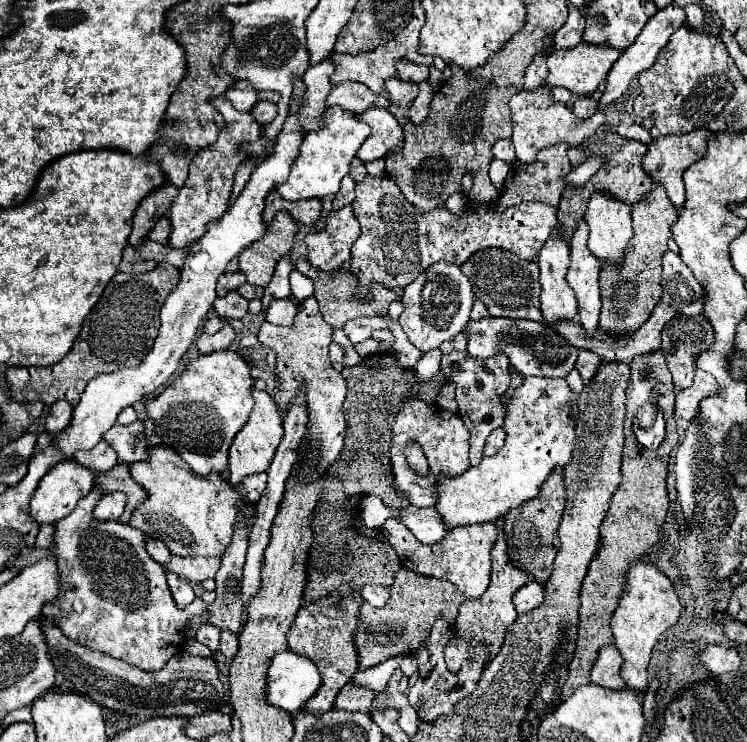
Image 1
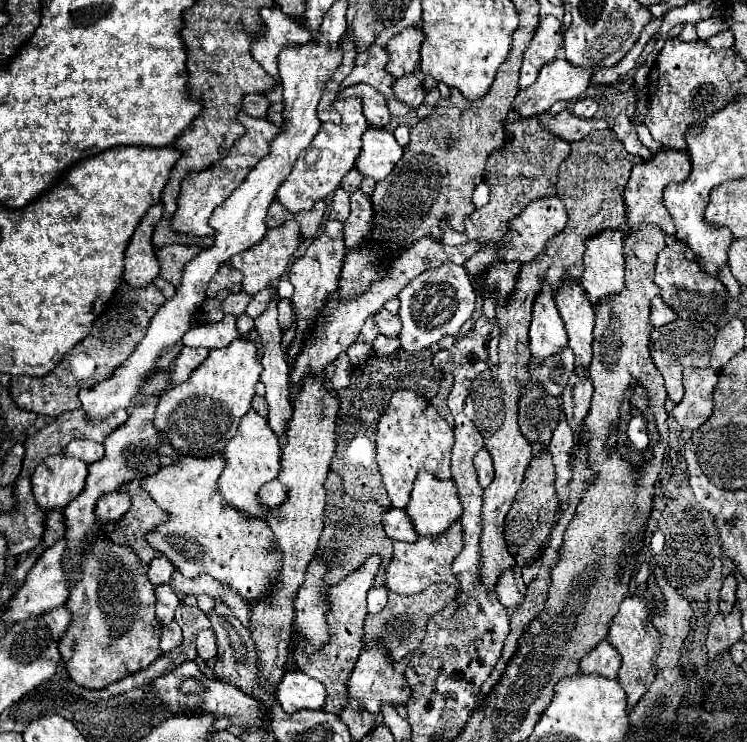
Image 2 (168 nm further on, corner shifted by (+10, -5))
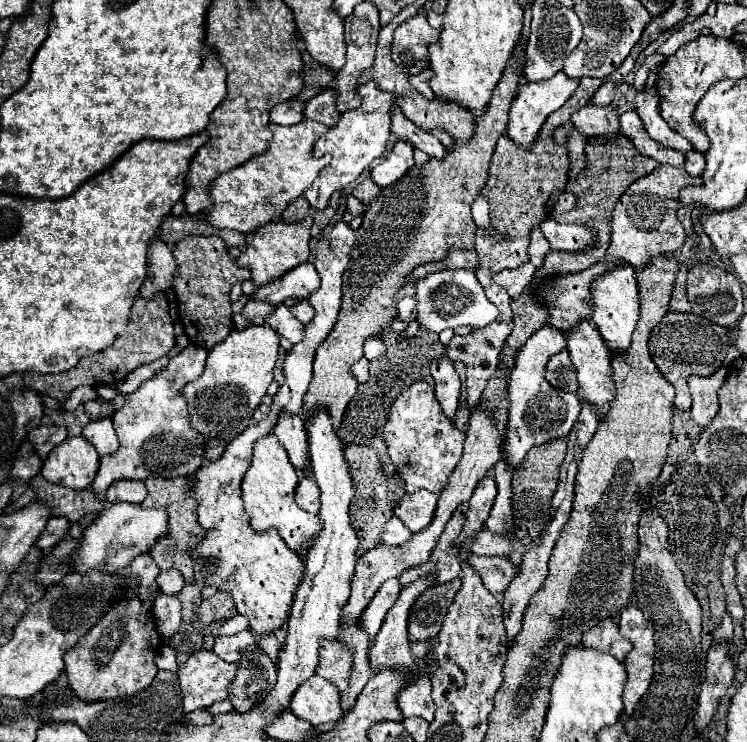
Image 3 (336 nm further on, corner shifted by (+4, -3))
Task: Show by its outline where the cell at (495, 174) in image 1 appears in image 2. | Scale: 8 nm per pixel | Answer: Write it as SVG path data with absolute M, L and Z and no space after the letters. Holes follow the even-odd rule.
M481 182L473 192L473 204L475 208L483 208L489 202L489 188L485 182Z

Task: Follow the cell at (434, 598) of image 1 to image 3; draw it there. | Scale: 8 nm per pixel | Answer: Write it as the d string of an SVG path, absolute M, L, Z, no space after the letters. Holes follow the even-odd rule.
M455 580L455 584L437 584L415 600L409 612L409 642L427 642L439 634L447 608L459 588L459 580Z

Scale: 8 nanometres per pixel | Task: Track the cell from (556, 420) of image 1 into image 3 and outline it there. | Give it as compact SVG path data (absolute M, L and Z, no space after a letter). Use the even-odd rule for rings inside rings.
M417 490L415 494L405 494L397 506L395 506L395 516L403 520L403 524L411 532L421 532L431 524L431 518L435 518L435 504L437 504L437 494L427 492L427 490Z

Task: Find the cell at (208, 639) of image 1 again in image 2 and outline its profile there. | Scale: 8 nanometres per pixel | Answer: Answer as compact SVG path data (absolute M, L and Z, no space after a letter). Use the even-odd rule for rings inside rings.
M203 630L197 640L197 654L203 658L203 660L211 660L217 656L217 640L215 640L215 634L213 630Z

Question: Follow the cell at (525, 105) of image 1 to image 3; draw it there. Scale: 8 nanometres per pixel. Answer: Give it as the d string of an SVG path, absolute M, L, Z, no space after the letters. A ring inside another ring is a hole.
M587 104L583 110L577 110L571 116L571 122L583 136L599 136L619 132L619 116L611 106L593 106Z

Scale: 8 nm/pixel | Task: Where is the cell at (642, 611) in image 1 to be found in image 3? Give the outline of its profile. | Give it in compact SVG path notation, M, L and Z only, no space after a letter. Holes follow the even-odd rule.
M627 606L619 614L619 630L621 636L631 640L633 650L625 658L627 668L627 686L623 692L625 714L631 714L639 698L647 692L653 678L653 662L655 662L655 628L643 616L643 612L635 606Z

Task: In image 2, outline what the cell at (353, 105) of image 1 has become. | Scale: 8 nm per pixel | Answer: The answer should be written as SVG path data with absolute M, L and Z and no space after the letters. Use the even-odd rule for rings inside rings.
M357 84L357 86L349 86L347 90L341 90L339 94L339 98L349 98L349 96L359 96L363 100L363 114L375 128L385 128L391 122L385 96L373 90L371 86Z

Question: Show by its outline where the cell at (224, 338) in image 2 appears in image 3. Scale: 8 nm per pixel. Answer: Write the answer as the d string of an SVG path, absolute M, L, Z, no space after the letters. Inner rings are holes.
M249 300L243 310L241 310L241 316L253 324L263 324L265 316L271 312L273 304L267 304L267 302L259 302L259 300Z

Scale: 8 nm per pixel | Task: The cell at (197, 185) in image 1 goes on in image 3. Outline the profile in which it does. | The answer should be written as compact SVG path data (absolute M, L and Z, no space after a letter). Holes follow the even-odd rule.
M303 120L293 126L269 124L273 138L267 152L253 156L245 164L217 176L209 184L211 208L205 212L205 224L215 228L239 230L243 234L255 232L263 224L277 220L283 208L299 198L307 186L313 184L317 174L329 164L331 158L313 158L311 150L315 140L327 130L327 126L311 120Z

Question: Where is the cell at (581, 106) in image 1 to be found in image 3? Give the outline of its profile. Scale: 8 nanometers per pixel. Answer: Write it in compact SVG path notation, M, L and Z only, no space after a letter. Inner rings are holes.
M605 82L605 84L601 84L601 88L595 92L595 96L591 98L591 104L595 104L595 106L609 106L611 102L613 102L613 98L615 98L615 86L613 86L613 82Z

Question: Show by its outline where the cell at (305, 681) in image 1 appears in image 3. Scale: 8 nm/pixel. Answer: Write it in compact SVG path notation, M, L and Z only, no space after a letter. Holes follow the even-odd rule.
M317 674L311 676L311 680L305 680L295 690L289 708L295 716L307 720L313 726L335 722L343 716L339 708L339 690L331 682L319 678Z

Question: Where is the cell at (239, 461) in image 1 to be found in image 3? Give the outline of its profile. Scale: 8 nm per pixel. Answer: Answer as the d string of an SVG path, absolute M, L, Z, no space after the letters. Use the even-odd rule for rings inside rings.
M267 434L259 438L253 448L253 462L245 472L241 484L241 500L245 512L249 514L251 520L249 524L257 532L275 528L289 548L303 554L311 546L315 534L321 530L321 522L319 516L309 514L295 504L293 492L297 482L299 482L299 474L295 472L295 468L291 468L291 460L287 460L287 452L283 452L283 446L279 444L279 440L275 440L275 434Z

